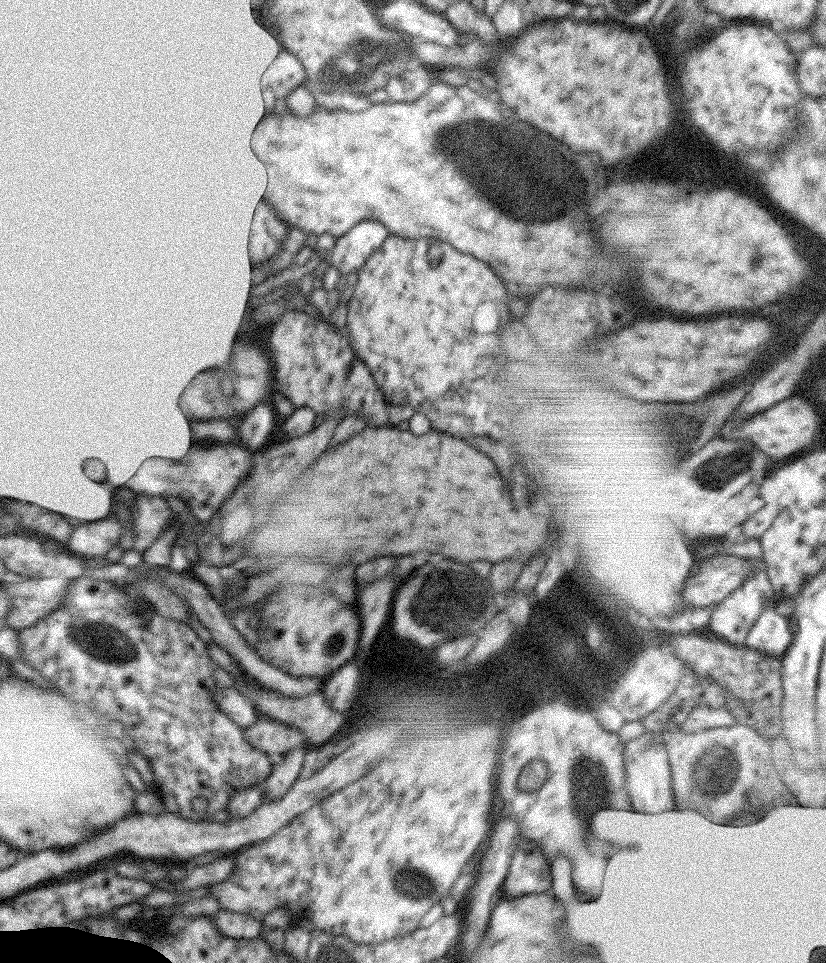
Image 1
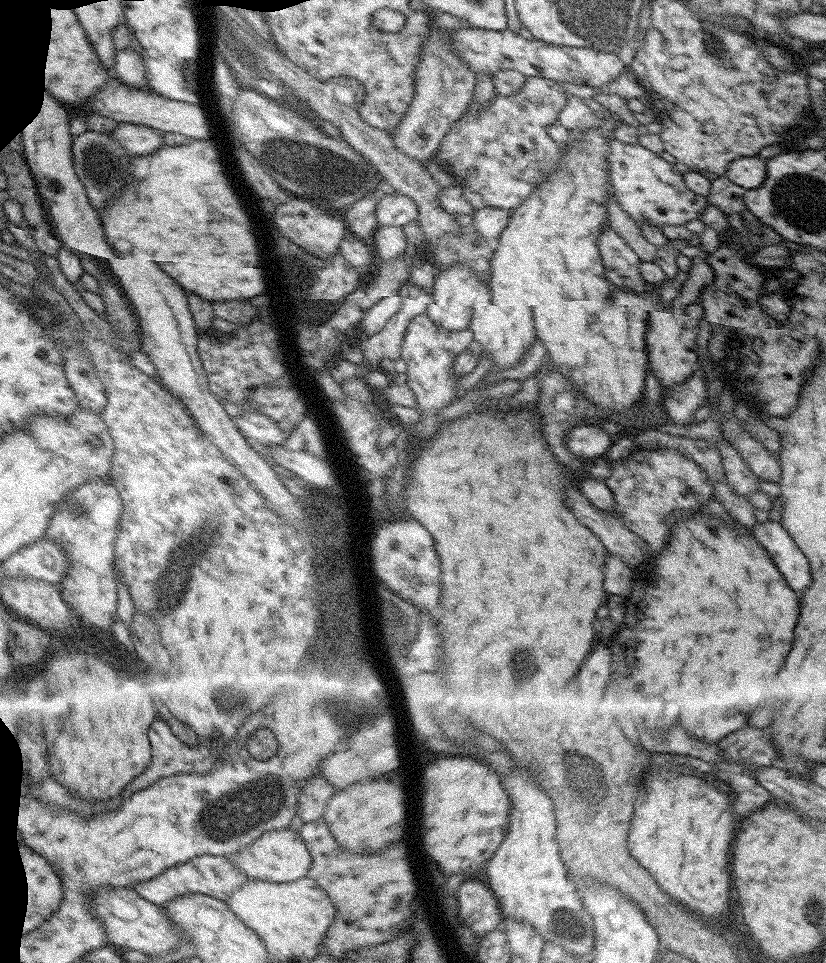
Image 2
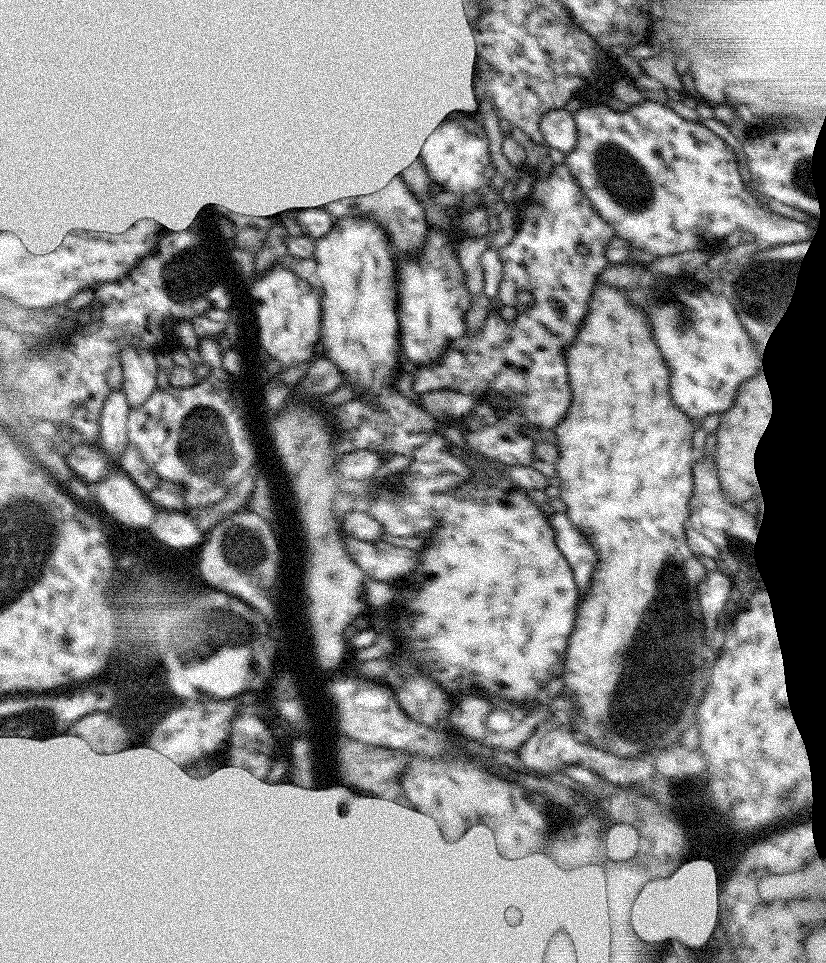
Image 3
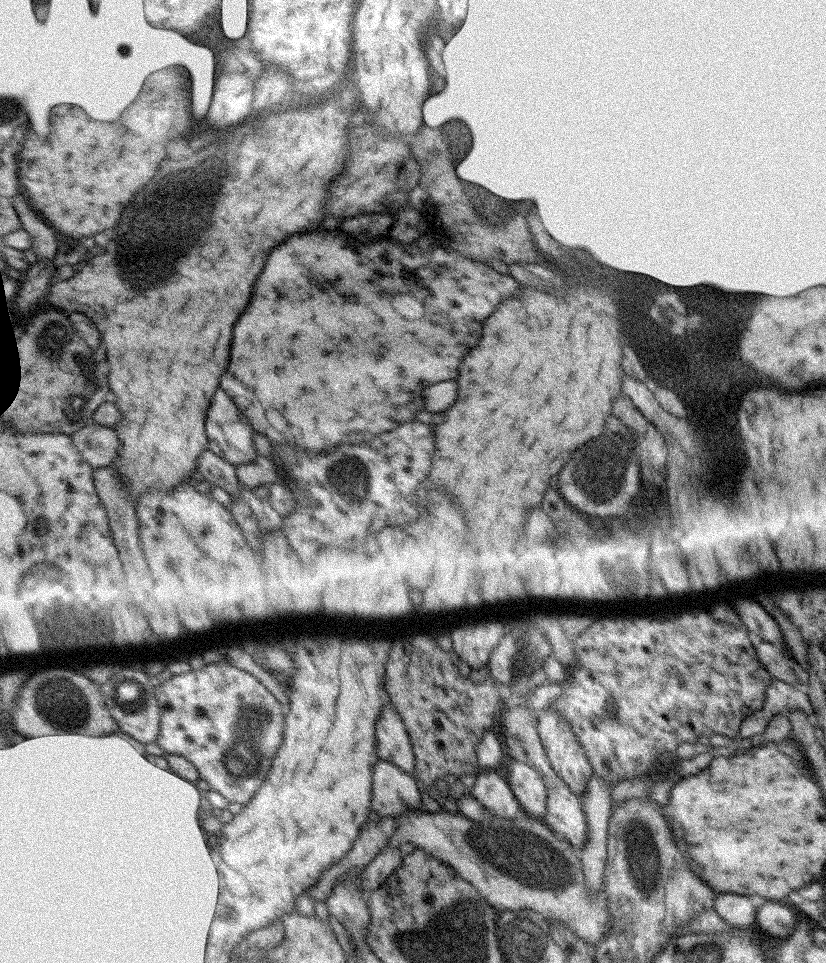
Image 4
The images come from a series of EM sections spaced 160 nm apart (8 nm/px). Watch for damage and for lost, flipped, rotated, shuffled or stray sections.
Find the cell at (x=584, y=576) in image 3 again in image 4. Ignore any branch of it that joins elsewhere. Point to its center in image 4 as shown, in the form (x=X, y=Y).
(x=230, y=437)

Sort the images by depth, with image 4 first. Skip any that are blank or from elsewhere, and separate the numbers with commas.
4, 1, 2, 3

